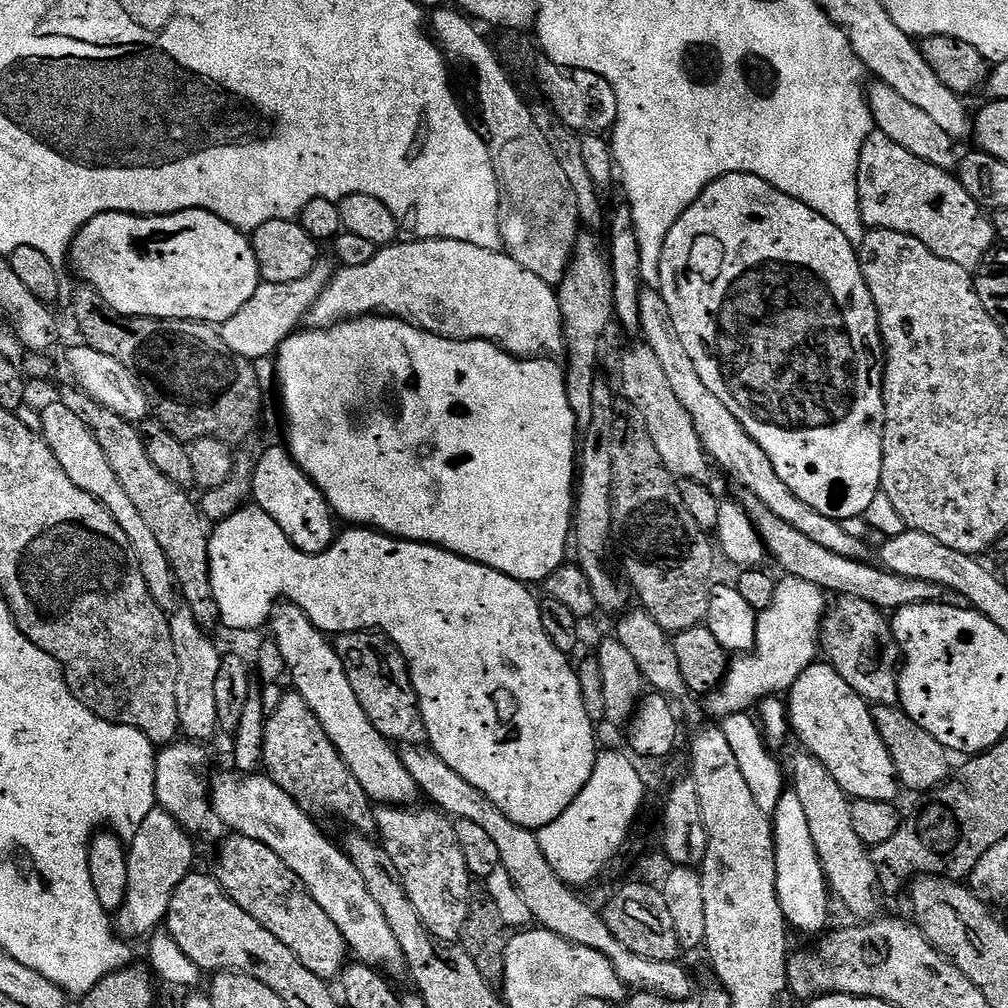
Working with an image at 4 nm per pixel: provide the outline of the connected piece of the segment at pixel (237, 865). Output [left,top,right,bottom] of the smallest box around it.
[214,834,350,981]

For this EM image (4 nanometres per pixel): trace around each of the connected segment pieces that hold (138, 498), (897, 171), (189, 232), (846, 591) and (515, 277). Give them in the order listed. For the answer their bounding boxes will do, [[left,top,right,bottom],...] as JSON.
[[62,390,220,630],[858,130,996,270],[70,208,262,326],[754,510,942,614],[306,238,565,358]]

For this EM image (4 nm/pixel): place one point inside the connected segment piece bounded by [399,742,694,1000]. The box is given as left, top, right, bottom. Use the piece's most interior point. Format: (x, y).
(554, 905)

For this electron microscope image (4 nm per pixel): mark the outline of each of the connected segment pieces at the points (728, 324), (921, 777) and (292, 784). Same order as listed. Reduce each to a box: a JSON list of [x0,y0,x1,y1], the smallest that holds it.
[[658,172,886,522],[872,704,954,793],[263,690,374,834]]

